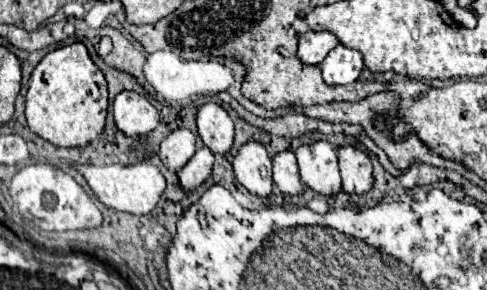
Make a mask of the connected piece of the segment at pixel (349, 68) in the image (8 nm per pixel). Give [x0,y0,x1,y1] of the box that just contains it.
[320,46,364,86]

